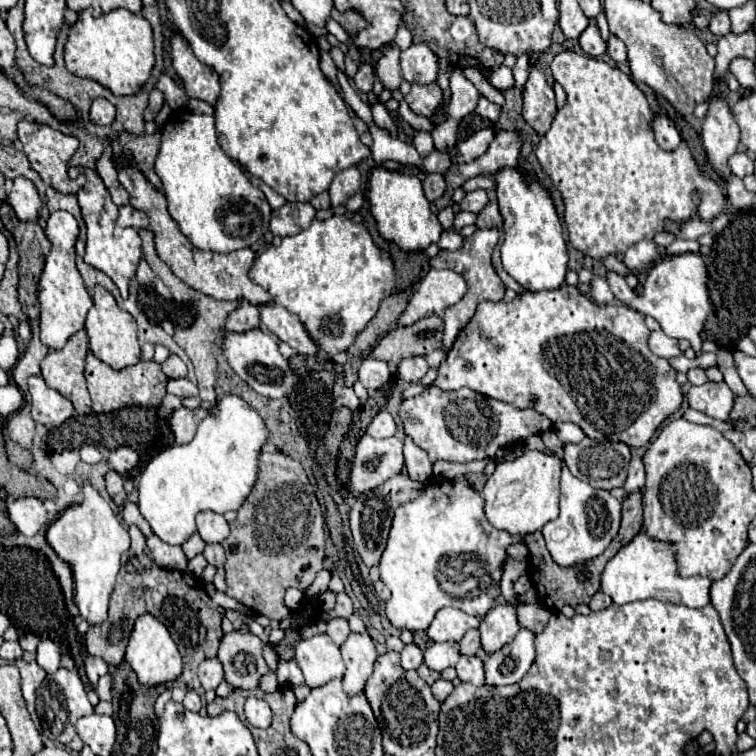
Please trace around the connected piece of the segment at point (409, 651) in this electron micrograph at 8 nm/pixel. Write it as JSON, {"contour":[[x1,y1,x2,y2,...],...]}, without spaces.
{"contour":[[416,644,404,646,404,650,402,650,400,656,402,656,402,668,406,668,406,670,416,670,424,662,422,650]]}

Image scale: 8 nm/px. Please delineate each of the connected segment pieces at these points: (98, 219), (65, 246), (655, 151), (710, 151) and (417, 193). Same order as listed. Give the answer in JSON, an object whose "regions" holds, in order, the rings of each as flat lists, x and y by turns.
{"regions":[[[86,182,78,190,76,196,78,196,80,210,82,210,82,218,86,222,86,256,84,256,84,262,102,270,104,274,108,274,112,278,112,282,118,286,120,294,126,298,128,296,128,282,134,276,138,260,140,260,142,240,134,228,116,226,118,206,114,206,114,202,110,200,110,194,104,188,104,184,102,184,102,192,100,192,98,182]],[[58,210,50,214,46,222,46,236,52,244,52,250,46,258,44,272,38,282,38,300,40,300,40,340,52,350,58,350,66,340,84,328,86,312,92,308,92,298,84,288,82,276,74,262,74,244,78,236,78,222,70,212]],[[560,52,560,54,554,58,554,62,550,64,550,70,552,70,554,80,562,84,562,88,564,88,568,100,566,100,566,106,564,106,562,110,558,110,558,114,556,114,556,118,554,118,554,122,552,122,552,128,540,138,538,148,536,148,536,156,538,156,540,164,542,164,542,168,550,174,552,182,556,184,556,188,560,190,562,198,564,198,564,206,566,206,566,210,564,210,564,222,566,222,566,226,568,226,570,242,572,242,572,246,574,246,576,250,584,252,584,254,590,256,590,258,600,260,600,258,606,256,606,254,620,254,620,252,626,252,626,248,630,248,632,244,636,244,636,242,640,242,640,240,646,240,646,238,650,240,650,238,654,238,656,232,662,232,664,220,674,220,674,222,682,224,682,222,690,220,692,216,700,216,702,220,708,222,708,220,716,218,716,216,726,208,726,204,724,204,724,194,722,194,720,186,718,186,716,182,712,182,712,180,702,172,702,168,696,164,696,158,694,158,692,150,688,148,688,144,686,144,684,140,680,142,680,146,678,146,676,150,670,150,670,152,662,150,662,148,656,144,654,132,652,132,652,110,650,110,650,104,648,104,644,92,642,92,624,72,620,72,618,68,614,68,614,66,602,62,602,60,596,60,596,58,592,58,592,56,584,56,584,54,576,54,576,52]],[[724,78,714,80,714,86,712,86,714,96,710,96,708,100,708,112,702,124,702,142,706,148,708,160,724,180,732,176,726,162,736,152,740,142,740,128,734,120,726,92,728,92,726,80]],[[382,166,372,170,370,176,370,206,372,214,378,222,378,230,382,238,394,240,402,250,414,252,424,250,430,244,438,242,444,228,436,218,436,212,432,210,430,201,424,196,422,180,412,174,402,174,398,170,386,170]]]}

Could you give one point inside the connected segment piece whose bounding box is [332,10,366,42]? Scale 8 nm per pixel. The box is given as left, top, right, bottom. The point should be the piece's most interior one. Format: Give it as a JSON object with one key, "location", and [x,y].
{"location":[352,22]}

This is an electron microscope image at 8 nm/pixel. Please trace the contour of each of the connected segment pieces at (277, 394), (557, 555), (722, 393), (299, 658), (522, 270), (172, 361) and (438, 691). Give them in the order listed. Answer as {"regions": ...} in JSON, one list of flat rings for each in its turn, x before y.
{"regions":[[[224,328,222,352,224,352,224,358,228,360,230,368,258,394,262,394,266,398,282,398,292,392,296,376,288,368,288,360,280,354,278,342,274,342,266,330,250,328,246,332,230,332]],[[568,468,562,470,560,486,560,516,548,522,542,528,542,534,554,562,560,566,574,566,600,556,608,548,620,528,620,502,608,490,598,490,588,482,578,480]],[[706,382,700,386,692,386,686,394,686,400,692,408,718,418,718,420,728,420,728,414,734,404,734,394,726,386,726,382]],[[316,634,308,640,302,640,296,646,294,660,298,662,308,688,322,686,332,678,342,678,346,670,340,648,330,640,328,634]],[[518,166,500,168,494,174,494,182,500,214,504,218,504,270,526,290,538,292,558,288,564,282,564,274,568,270,568,254,562,224,550,192,536,178,526,184,526,180,522,180,522,172,518,172]],[[170,354,168,360,162,364,162,370,168,378,182,378,186,376,186,364,176,356,176,354]],[[436,680,434,684,432,684,432,694,434,694,434,698,438,700,438,702,444,702,448,696,450,696,450,692,452,692,452,682,448,682,448,680]]]}

